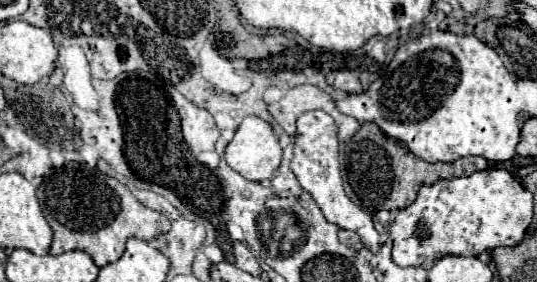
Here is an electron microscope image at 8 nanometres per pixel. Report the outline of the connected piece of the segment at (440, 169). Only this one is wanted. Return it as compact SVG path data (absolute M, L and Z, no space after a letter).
M363 123L361 129L353 135L351 141L355 141L355 143L359 143L359 141L373 141L373 143L379 145L381 149L385 149L387 157L391 159L391 171L393 171L391 193L389 193L387 201L385 201L383 207L381 207L381 209L389 209L389 211L391 211L391 209L405 209L405 207L409 207L409 205L415 201L417 191L419 191L421 185L429 185L429 183L435 183L435 181L439 181L439 179L467 177L467 175L471 175L471 173L475 173L475 171L481 171L481 169L487 169L487 167L489 167L483 157L463 157L463 159L459 159L459 161L455 161L455 163L427 163L427 161L415 157L407 147L401 147L397 139L387 137L375 123Z

